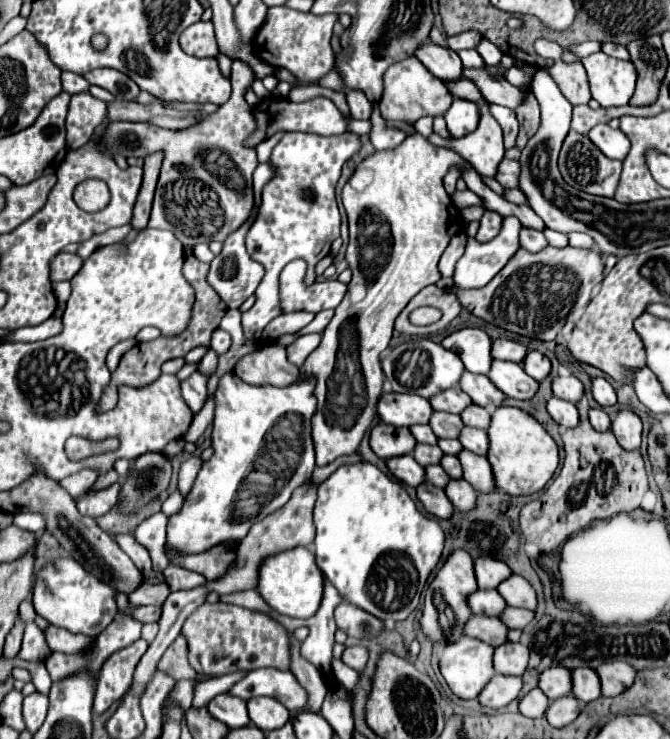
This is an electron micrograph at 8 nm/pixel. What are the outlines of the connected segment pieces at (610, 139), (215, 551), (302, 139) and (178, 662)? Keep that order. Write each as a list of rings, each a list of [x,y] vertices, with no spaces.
[[[597,125],[587,131],[587,137],[601,149],[609,159],[625,159],[629,153],[629,139],[621,129],[611,129],[609,125]]]
[[[217,545],[201,555],[171,555],[171,549],[165,551],[165,555],[169,557],[171,563],[175,565],[181,565],[189,571],[195,571],[195,573],[201,573],[207,581],[217,581],[221,579],[231,567],[233,567],[233,561],[237,561],[237,547],[227,547],[225,545]]]
[[[285,133],[273,147],[269,163],[275,169],[273,179],[263,187],[263,199],[255,223],[247,233],[247,253],[265,267],[265,277],[255,291],[255,305],[243,313],[243,333],[257,341],[265,325],[281,315],[277,309],[277,281],[281,269],[293,259],[307,261],[307,281],[315,281],[315,265],[329,255],[331,243],[339,237],[339,209],[335,187],[341,167],[359,151],[359,137],[343,133],[341,137],[313,137],[311,133]]]
[[[177,637],[173,641],[173,645],[169,645],[169,649],[159,659],[157,669],[161,669],[163,673],[169,673],[175,681],[197,677],[197,673],[193,673],[189,661],[187,661],[187,645],[185,645],[183,637]]]

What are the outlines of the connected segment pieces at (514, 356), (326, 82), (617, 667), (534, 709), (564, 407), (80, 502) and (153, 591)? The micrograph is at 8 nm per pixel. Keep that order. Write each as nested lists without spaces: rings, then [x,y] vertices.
[[[493,339],[491,347],[493,359],[507,359],[513,363],[521,363],[525,359],[525,351],[527,351],[525,345],[511,339]]]
[[[333,69],[331,73],[327,73],[325,77],[321,77],[319,81],[317,81],[317,85],[321,85],[321,87],[329,87],[329,89],[335,89],[335,91],[343,91],[343,81],[341,81],[341,77],[339,77],[339,73]]]
[[[611,661],[605,665],[599,665],[597,669],[599,681],[601,681],[601,693],[605,697],[615,697],[619,693],[623,693],[635,677],[633,667],[625,665],[625,661]]]
[[[535,687],[519,701],[519,713],[525,717],[543,717],[547,703],[549,699],[541,693],[541,689]]]
[[[551,397],[547,399],[547,413],[553,417],[553,421],[559,425],[559,427],[573,427],[577,425],[579,417],[577,417],[577,407],[569,401],[563,401],[563,399],[557,399],[557,397]]]
[[[119,483],[111,485],[109,489],[103,489],[103,491],[83,495],[81,499],[77,499],[77,509],[87,517],[97,519],[97,517],[105,515],[117,503],[117,497],[119,497]]]
[[[143,583],[139,591],[129,595],[129,605],[131,605],[131,609],[141,607],[141,605],[163,605],[165,597],[169,593],[171,591],[169,591],[167,585],[149,585],[149,583]]]

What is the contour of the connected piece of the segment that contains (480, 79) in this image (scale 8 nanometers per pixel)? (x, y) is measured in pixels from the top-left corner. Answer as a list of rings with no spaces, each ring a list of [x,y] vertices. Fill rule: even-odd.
[[[463,67],[463,77],[471,79],[477,89],[481,91],[483,99],[487,103],[497,103],[509,109],[515,109],[517,105],[521,105],[521,97],[525,97],[525,93],[521,93],[519,87],[513,87],[509,81],[505,81],[499,75],[487,73],[485,67]]]

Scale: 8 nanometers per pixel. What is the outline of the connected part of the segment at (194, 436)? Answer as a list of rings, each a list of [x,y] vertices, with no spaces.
[[[213,397],[207,399],[205,407],[201,409],[201,413],[197,413],[197,417],[193,417],[193,423],[191,423],[191,427],[189,427],[189,431],[185,433],[183,439],[189,441],[189,443],[195,443],[195,441],[201,437],[201,433],[203,433],[211,423],[213,423]]]

